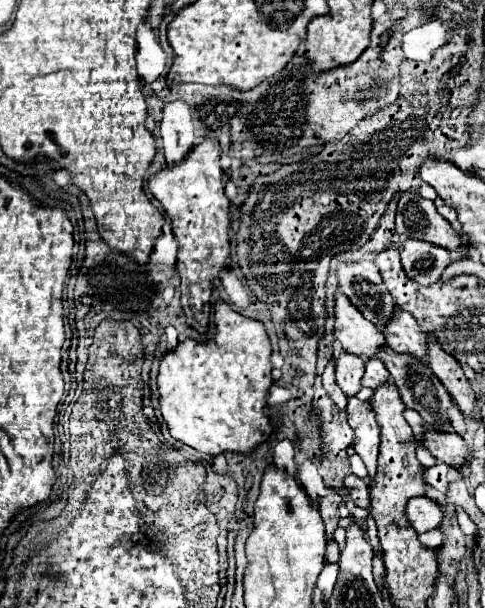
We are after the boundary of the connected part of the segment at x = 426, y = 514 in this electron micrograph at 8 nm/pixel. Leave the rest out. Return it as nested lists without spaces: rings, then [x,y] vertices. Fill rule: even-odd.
[[[418,496],[418,498],[410,498],[408,506],[406,506],[406,514],[410,520],[410,526],[418,532],[424,534],[432,528],[438,528],[444,520],[444,512],[442,508],[426,496]]]

